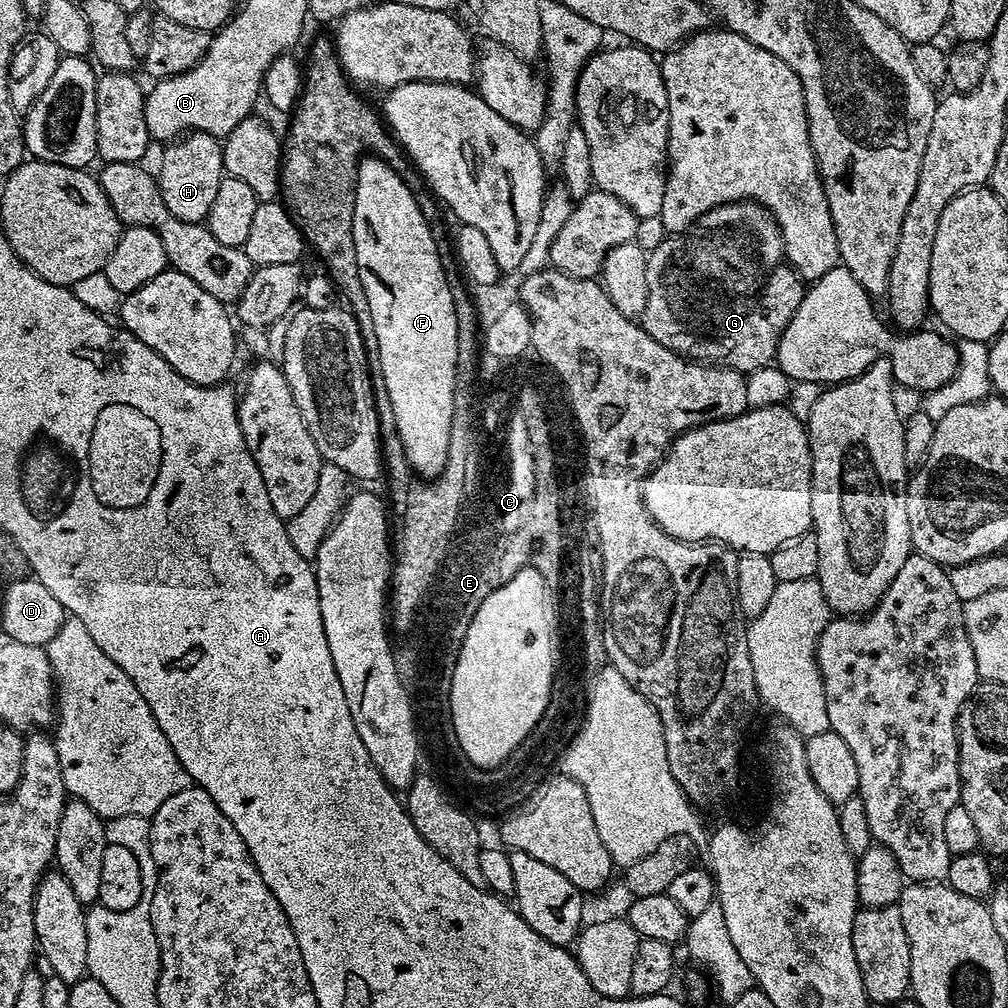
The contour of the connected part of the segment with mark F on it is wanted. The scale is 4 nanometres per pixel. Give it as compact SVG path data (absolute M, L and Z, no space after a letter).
M376 154L369 155L369 160L364 160L355 169L356 197L353 200L354 214L352 215L352 229L354 230L354 254L358 254L358 278L362 278L362 290L366 290L366 302L370 302L370 318L374 326L374 334L378 342L378 354L380 355L379 376L384 380L382 389L386 394L386 402L394 410L394 422L398 430L398 438L404 447L404 457L409 469L413 464L420 467L420 472L434 473L436 469L443 471L447 462L447 448L450 446L450 434L452 415L455 412L456 401L456 369L460 359L460 344L458 342L458 318L454 310L454 298L450 298L450 289L446 282L446 274L439 262L438 250L435 249L431 231L428 229L428 221L423 217L416 201L416 193L408 184L391 168L387 159L381 159Z

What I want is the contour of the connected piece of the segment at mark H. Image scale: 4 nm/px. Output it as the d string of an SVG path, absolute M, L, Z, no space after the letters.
M192 130L165 148L168 149L160 160L158 183L166 210L174 218L182 218L182 222L199 224L207 221L214 206L214 198L218 194L218 186L226 175L221 141L211 136L209 132Z

